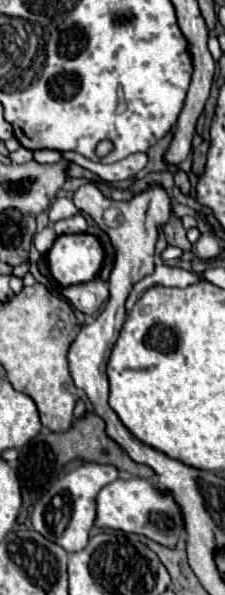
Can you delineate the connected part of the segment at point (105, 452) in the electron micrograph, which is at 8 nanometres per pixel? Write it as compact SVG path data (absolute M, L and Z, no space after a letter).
M86 414L82 420L74 422L74 426L68 432L42 432L36 436L28 446L22 448L20 452L20 466L18 466L18 480L20 480L20 490L22 490L22 500L24 506L32 506L52 484L54 474L60 472L68 462L72 460L82 460L82 462L96 462L96 464L112 464L120 472L128 472L130 476L138 478L154 478L154 470L144 464L136 464L128 454L106 434L104 430L104 420L96 414Z

